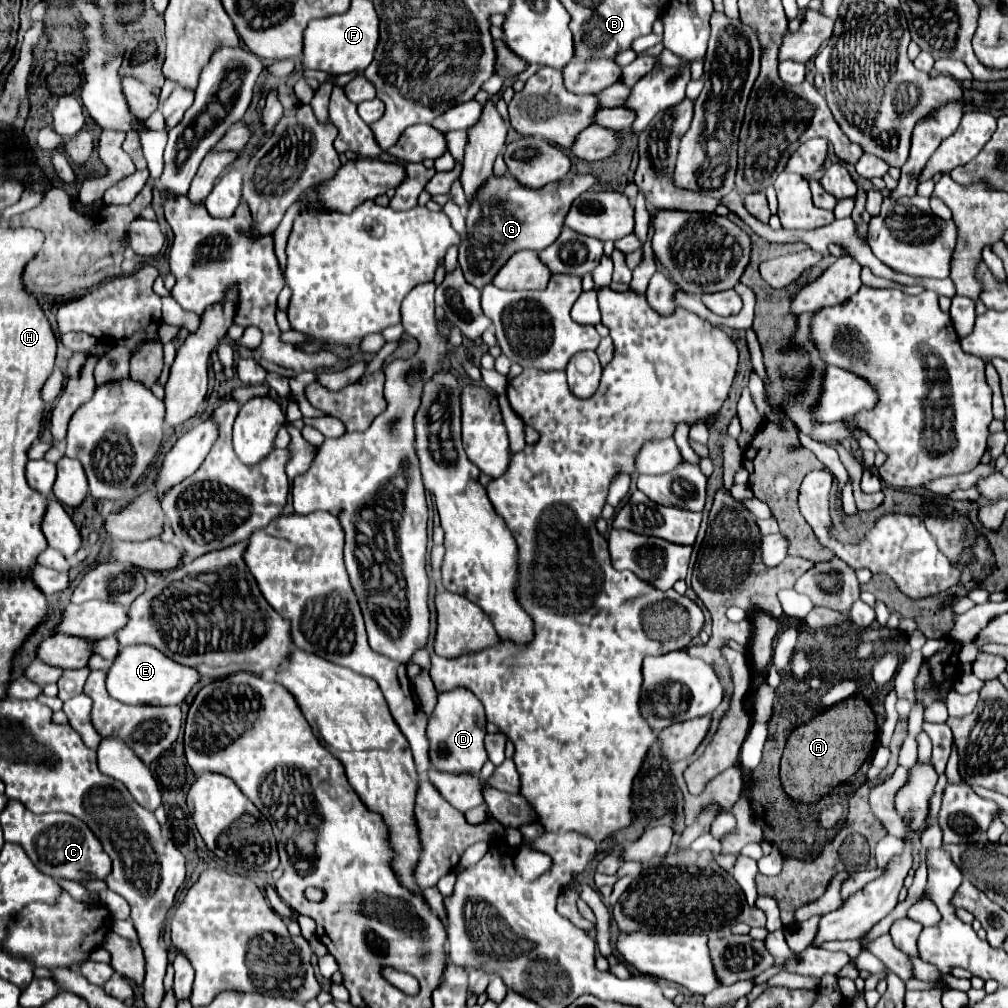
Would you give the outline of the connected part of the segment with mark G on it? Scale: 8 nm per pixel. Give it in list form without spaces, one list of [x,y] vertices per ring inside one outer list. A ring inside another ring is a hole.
[[[492,175],[480,189],[478,195],[468,203],[466,213],[466,237],[460,243],[458,263],[468,281],[474,287],[484,287],[492,283],[494,269],[498,269],[514,255],[516,251],[530,249],[542,251],[554,243],[564,229],[564,217],[570,211],[570,203],[584,191],[588,191],[598,179],[592,175],[576,175],[574,179],[556,181],[542,189],[530,189],[518,183],[510,175],[496,177]]]

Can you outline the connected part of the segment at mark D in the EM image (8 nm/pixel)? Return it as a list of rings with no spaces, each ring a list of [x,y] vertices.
[[[452,689],[450,693],[442,693],[428,721],[428,741],[430,741],[430,763],[436,771],[452,773],[452,775],[478,775],[484,763],[488,761],[488,753],[484,749],[486,737],[486,715],[482,703],[468,689]]]

